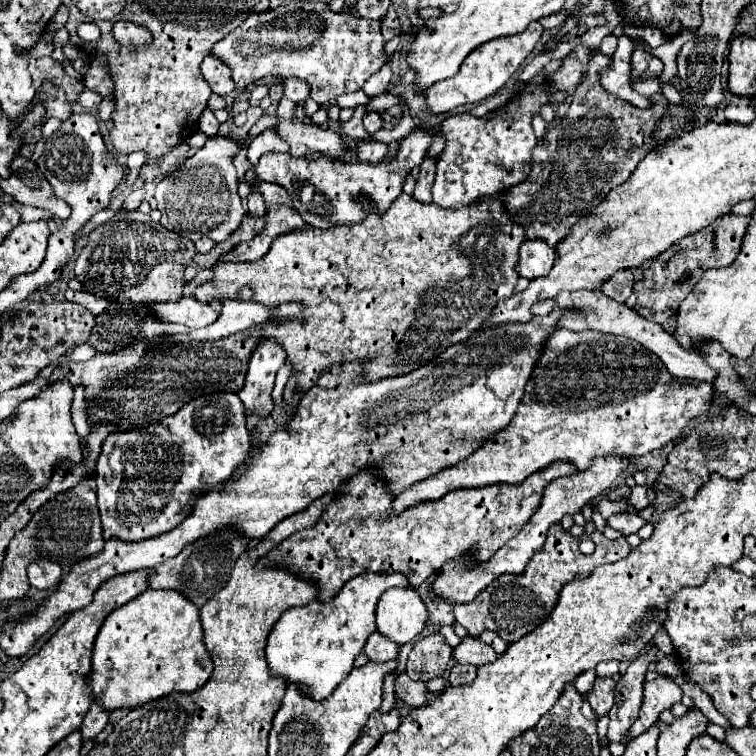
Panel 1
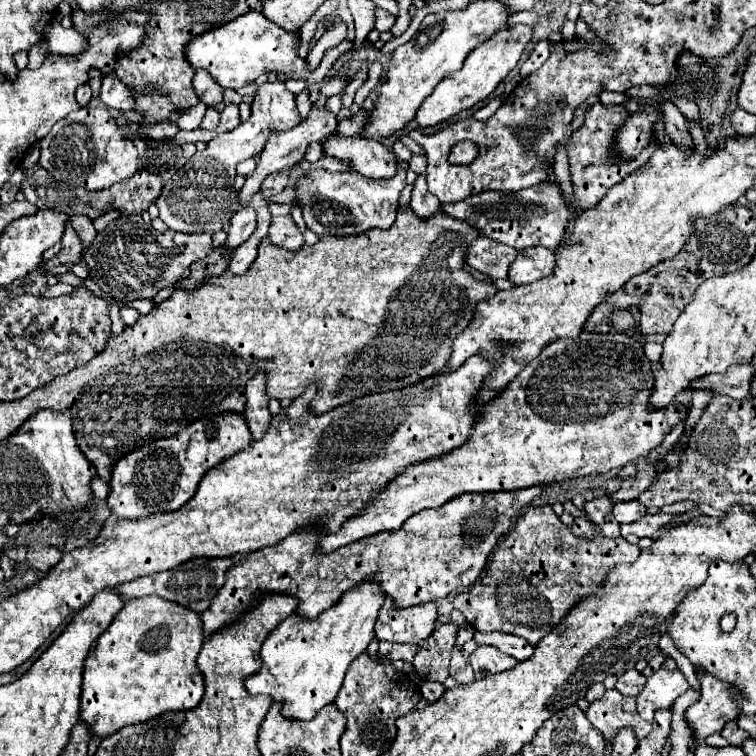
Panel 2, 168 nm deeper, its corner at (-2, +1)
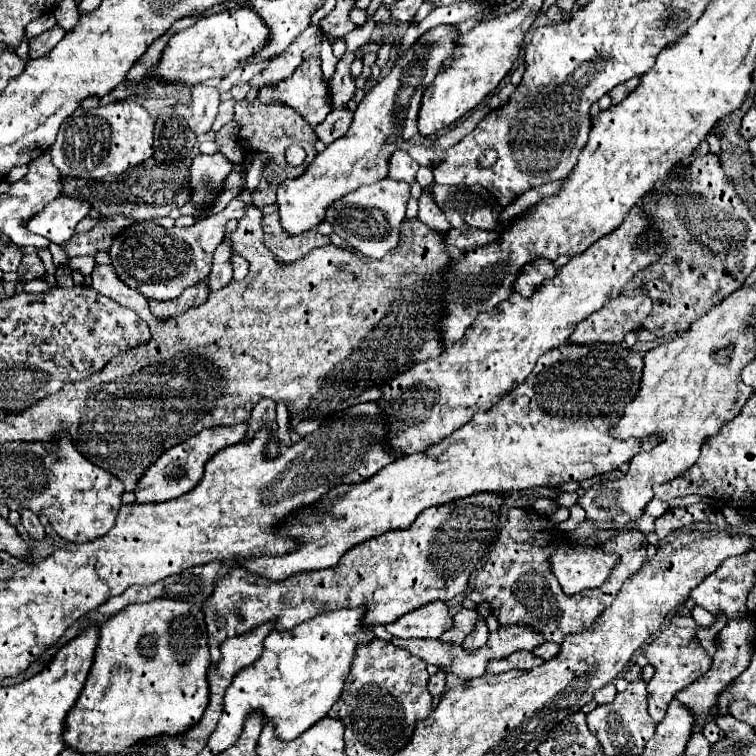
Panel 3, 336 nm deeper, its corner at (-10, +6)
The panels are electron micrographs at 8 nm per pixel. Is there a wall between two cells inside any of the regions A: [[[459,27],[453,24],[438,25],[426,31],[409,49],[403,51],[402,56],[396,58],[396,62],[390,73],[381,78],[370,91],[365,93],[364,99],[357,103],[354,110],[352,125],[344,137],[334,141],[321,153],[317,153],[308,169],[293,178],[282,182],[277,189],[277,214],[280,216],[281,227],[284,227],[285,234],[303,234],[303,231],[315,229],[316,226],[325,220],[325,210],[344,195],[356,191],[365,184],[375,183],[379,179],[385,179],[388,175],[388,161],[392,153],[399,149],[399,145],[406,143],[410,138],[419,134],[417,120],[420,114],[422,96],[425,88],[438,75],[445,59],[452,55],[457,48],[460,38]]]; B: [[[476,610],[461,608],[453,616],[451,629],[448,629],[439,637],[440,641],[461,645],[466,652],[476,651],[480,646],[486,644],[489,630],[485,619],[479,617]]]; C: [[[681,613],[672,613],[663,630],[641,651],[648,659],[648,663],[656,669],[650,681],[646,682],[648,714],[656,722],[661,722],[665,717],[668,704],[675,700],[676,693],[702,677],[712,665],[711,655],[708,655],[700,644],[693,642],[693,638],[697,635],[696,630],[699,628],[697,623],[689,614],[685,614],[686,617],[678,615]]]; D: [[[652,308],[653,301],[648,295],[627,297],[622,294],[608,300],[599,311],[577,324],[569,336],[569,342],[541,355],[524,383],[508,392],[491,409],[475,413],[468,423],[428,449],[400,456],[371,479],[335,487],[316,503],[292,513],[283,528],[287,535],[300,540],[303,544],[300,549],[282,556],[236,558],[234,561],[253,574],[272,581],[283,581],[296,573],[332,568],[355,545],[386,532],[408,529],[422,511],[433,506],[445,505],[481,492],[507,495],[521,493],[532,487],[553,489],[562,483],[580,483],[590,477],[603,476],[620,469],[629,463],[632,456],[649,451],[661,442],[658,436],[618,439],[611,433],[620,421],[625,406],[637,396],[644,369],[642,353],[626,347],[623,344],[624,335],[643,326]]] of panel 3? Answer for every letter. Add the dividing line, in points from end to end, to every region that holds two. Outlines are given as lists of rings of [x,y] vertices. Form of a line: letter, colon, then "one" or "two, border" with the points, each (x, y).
A: one
B: two, border (479, 617), (471, 631), (461, 644)
C: one
D: two, border (569, 342), (592, 343), (601, 341), (620, 342), (622, 344)

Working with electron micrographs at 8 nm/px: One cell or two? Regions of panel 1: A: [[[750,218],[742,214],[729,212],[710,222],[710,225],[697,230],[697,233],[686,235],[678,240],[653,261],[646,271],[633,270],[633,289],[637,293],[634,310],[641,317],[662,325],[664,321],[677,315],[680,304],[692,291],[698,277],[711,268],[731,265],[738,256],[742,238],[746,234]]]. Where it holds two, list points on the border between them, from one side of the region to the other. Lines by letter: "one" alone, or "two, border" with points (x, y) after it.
A: one

